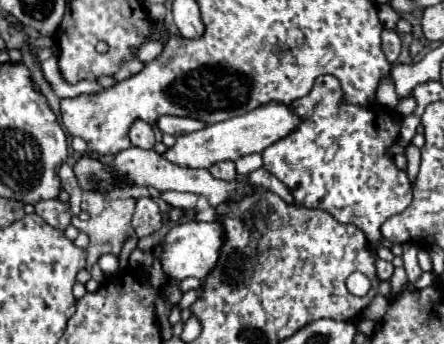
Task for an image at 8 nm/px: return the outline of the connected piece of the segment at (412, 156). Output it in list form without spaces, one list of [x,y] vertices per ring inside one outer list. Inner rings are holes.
[[[408,144],[408,146],[406,146],[406,150],[404,150],[404,156],[408,158],[406,174],[408,174],[410,182],[414,182],[416,174],[418,174],[418,166],[420,166],[420,150],[418,150],[414,144]]]

